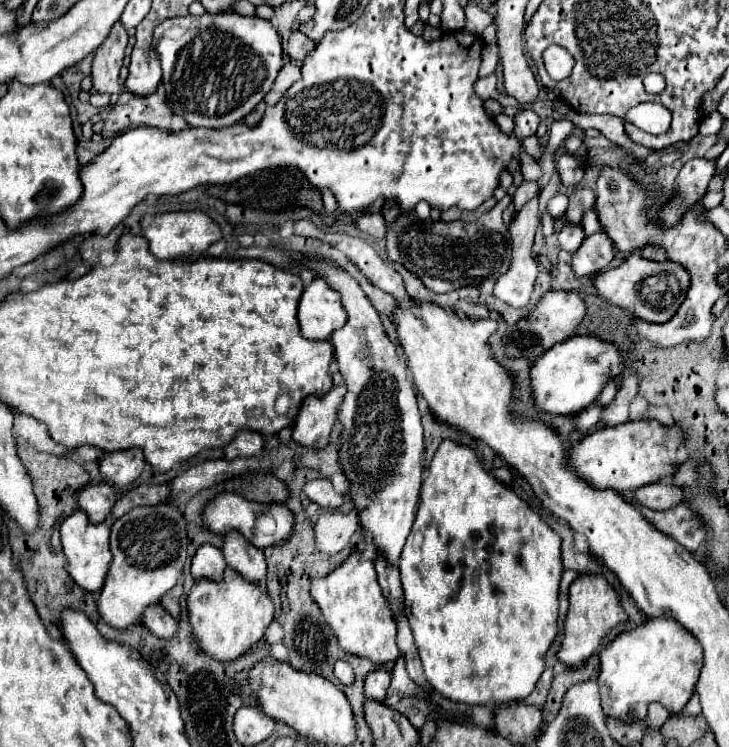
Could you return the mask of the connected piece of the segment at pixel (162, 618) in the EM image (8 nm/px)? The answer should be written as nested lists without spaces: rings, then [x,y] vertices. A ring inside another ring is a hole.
[[[154,605],[148,607],[144,611],[142,623],[158,637],[158,639],[174,639],[176,631],[178,631],[178,623],[170,617],[170,613],[166,613],[166,609],[162,605]]]

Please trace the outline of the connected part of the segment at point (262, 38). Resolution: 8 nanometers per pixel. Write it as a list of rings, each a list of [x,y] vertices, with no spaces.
[[[206,13],[202,15],[200,19],[196,15],[188,15],[188,17],[172,17],[172,19],[166,19],[162,25],[156,27],[154,31],[154,37],[156,39],[156,53],[158,53],[158,61],[160,61],[160,67],[162,67],[162,83],[164,83],[164,91],[166,91],[166,101],[172,109],[174,115],[182,117],[190,127],[204,127],[204,129],[226,129],[238,121],[242,121],[264,97],[266,93],[272,89],[272,83],[278,75],[278,71],[282,69],[282,41],[280,41],[280,35],[276,33],[276,29],[272,27],[270,21],[266,19],[260,19],[260,17],[244,17],[240,13]]]

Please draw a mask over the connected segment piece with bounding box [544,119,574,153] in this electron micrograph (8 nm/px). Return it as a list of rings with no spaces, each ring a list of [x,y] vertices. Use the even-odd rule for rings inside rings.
[[[562,119],[562,121],[554,121],[552,123],[552,133],[550,133],[550,137],[548,137],[548,143],[546,143],[546,153],[552,153],[552,151],[556,151],[558,149],[558,145],[572,133],[572,129],[574,129],[574,125],[570,123],[570,121],[566,121],[566,119]]]

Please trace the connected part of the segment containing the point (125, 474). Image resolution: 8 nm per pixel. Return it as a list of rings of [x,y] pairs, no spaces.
[[[140,449],[104,453],[98,465],[100,465],[100,475],[104,477],[104,481],[122,489],[122,487],[128,487],[142,473],[144,455]]]

